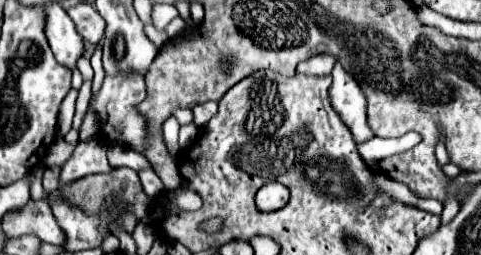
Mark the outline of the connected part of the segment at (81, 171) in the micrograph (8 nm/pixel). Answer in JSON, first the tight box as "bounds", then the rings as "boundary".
{"bounds":[59,139,111,183],"boundary":[[[91,139],[91,141],[81,141],[69,161],[61,167],[59,173],[59,183],[73,183],[85,175],[91,173],[107,173],[111,171],[111,165],[107,163],[107,143],[101,139]]]}

